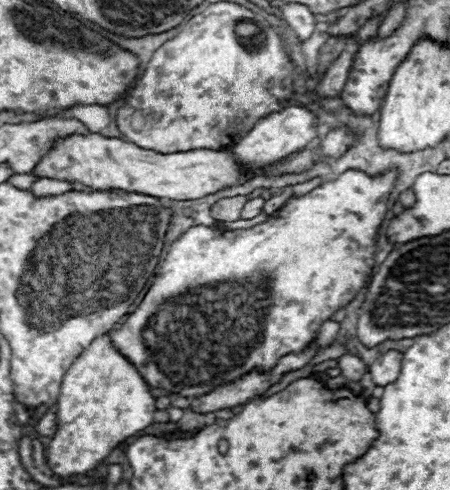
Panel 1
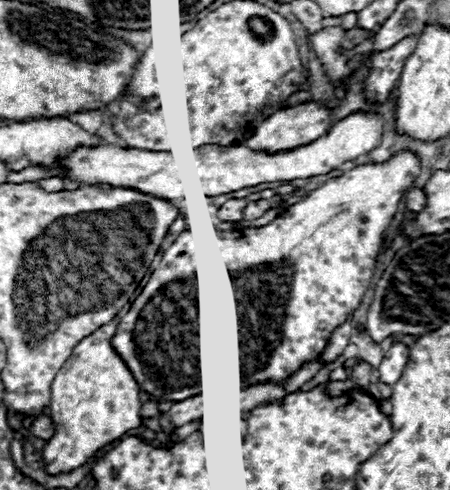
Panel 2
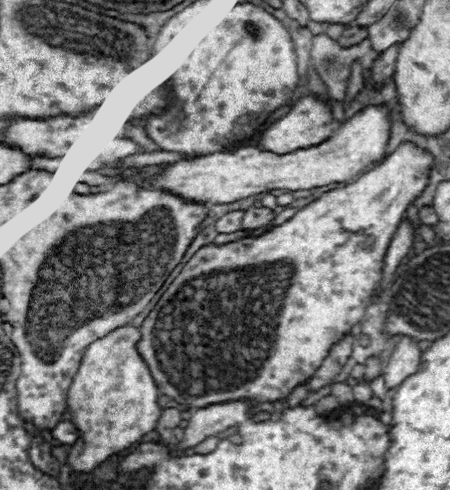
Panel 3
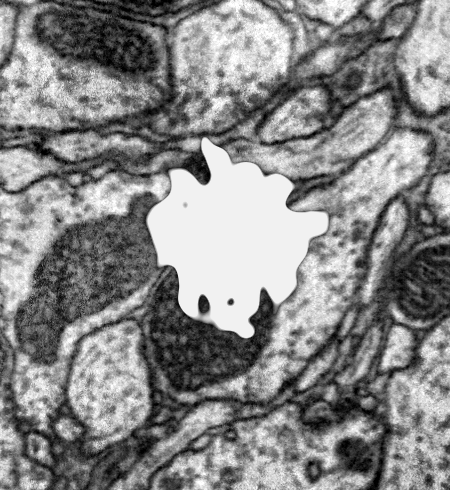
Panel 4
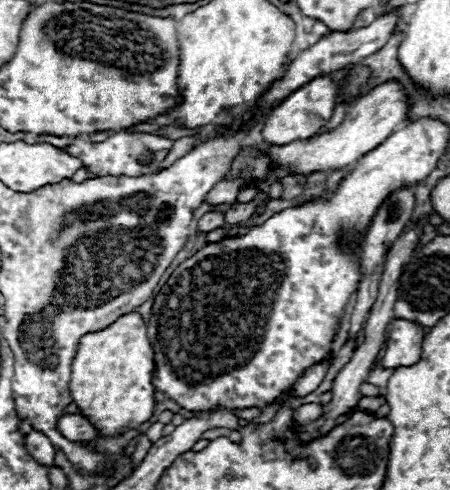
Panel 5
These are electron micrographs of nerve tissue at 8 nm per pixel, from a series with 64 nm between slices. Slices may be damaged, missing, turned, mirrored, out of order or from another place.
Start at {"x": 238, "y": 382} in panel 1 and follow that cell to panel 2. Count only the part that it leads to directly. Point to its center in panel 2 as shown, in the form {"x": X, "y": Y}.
{"x": 182, "y": 412}

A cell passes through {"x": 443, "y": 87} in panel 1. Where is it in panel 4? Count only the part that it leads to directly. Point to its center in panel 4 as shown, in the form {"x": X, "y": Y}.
{"x": 447, "y": 54}

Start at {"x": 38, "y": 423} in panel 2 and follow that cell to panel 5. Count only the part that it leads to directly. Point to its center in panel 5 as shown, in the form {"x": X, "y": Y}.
{"x": 75, "y": 428}

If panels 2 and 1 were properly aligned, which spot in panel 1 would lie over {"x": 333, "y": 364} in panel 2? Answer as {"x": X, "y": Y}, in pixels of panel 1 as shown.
{"x": 321, "y": 365}

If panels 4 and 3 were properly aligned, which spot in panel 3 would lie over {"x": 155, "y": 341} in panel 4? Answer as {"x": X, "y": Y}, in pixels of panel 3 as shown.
{"x": 160, "y": 345}

